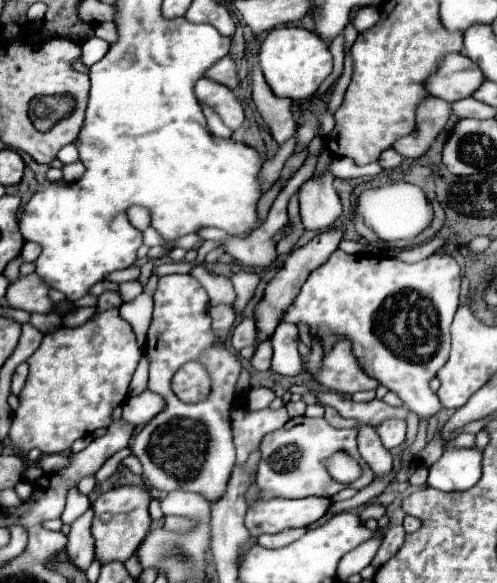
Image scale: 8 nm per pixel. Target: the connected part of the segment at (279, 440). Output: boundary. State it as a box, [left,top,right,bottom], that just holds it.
[257,417,373,499]

